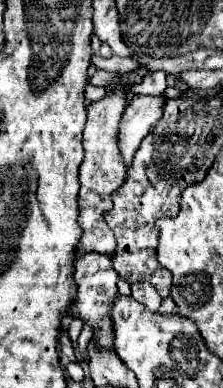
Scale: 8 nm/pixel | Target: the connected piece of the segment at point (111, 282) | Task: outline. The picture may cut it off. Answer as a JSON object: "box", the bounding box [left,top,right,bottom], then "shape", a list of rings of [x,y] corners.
{"box":[69,253,119,347],"shape":[[[85,253],[75,261],[75,283],[77,283],[77,299],[69,309],[71,315],[79,315],[83,321],[91,321],[95,325],[95,335],[101,347],[113,347],[113,331],[111,331],[111,307],[113,297],[117,293],[119,275],[113,269],[113,259],[103,253]]]}

